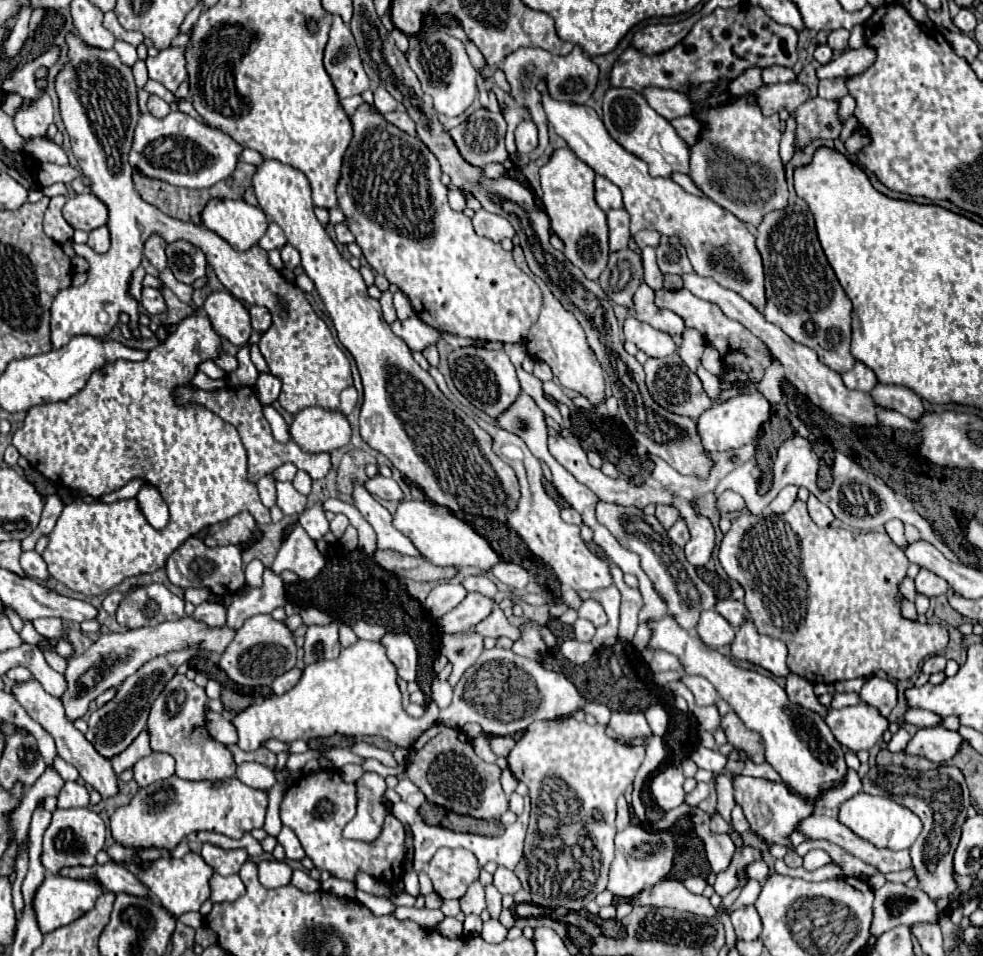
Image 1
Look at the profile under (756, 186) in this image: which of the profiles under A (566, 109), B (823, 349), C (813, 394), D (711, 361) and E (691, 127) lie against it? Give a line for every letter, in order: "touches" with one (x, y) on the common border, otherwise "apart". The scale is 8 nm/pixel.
A: touches (728, 211)
B: touches (768, 213)
C: apart
D: apart
E: touches (700, 128)

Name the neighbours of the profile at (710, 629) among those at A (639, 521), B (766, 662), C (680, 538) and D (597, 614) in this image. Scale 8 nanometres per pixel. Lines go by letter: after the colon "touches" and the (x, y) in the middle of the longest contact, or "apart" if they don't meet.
A: touches (700, 616)
B: touches (734, 637)
C: apart
D: apart

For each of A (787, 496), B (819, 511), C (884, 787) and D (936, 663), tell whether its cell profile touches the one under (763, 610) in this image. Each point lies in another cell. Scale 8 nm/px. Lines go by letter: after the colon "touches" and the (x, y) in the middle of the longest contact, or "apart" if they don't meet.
A: touches (785, 511)
B: touches (812, 518)
C: apart
D: touches (931, 655)

